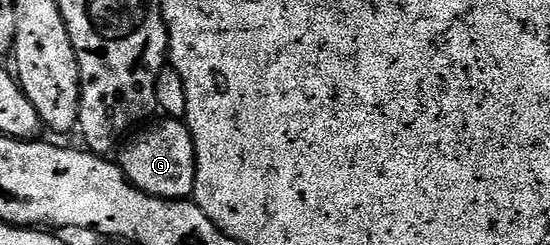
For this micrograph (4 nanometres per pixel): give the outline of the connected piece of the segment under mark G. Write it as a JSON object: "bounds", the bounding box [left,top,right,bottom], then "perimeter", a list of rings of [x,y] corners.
{"bounds":[120,121,197,200],"perimeter":[[[160,121],[154,126],[146,125],[144,129],[137,132],[142,132],[142,134],[134,133],[120,147],[121,171],[125,173],[130,184],[137,186],[145,194],[170,200],[188,199],[193,193],[195,172],[197,171],[197,161],[193,155],[193,137],[189,134],[189,127],[185,125],[184,121]]]}

